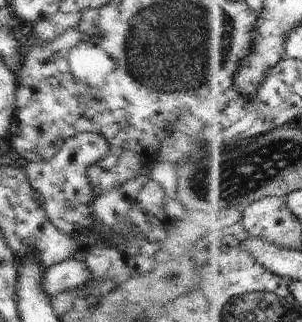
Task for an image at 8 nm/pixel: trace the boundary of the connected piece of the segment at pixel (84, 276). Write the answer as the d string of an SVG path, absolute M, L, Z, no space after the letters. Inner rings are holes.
M72 257L50 266L44 274L43 286L52 299L67 289L82 286L92 279L93 273L88 264Z

